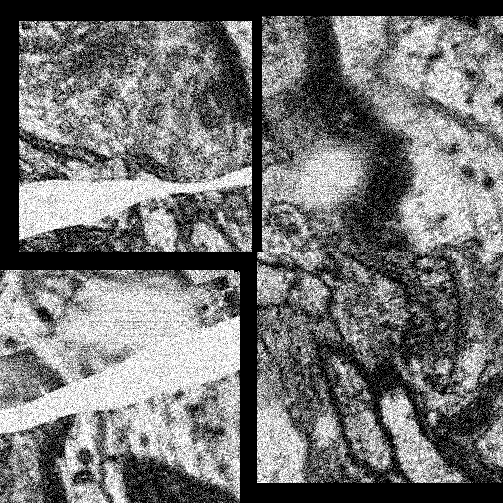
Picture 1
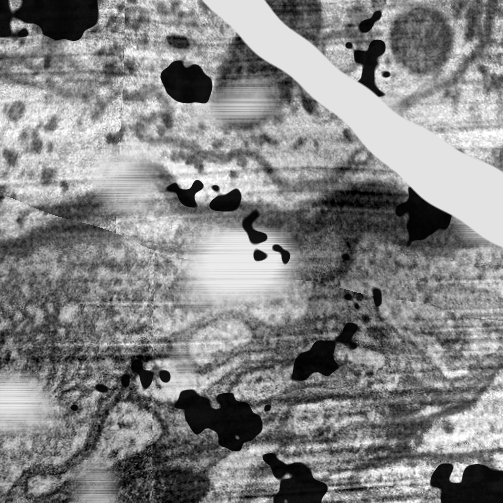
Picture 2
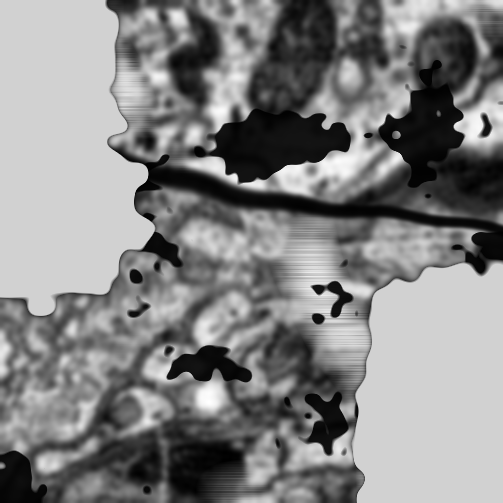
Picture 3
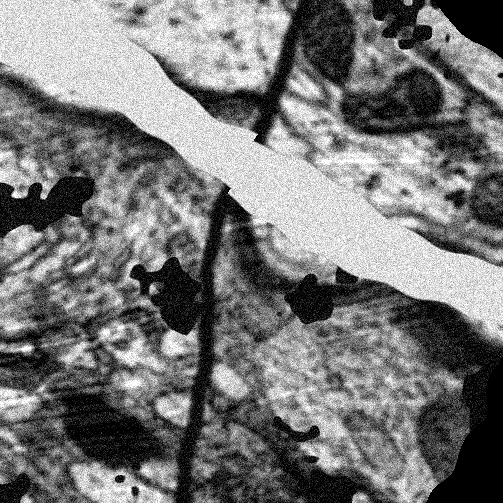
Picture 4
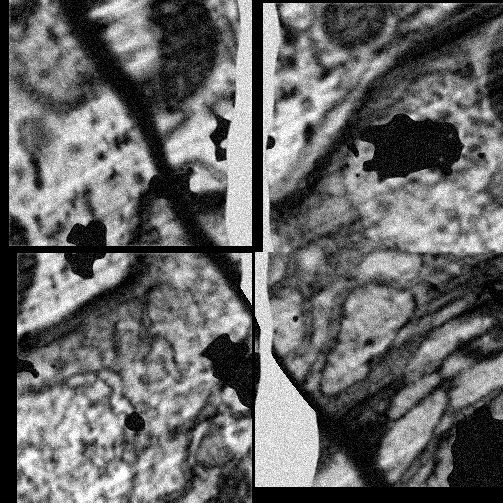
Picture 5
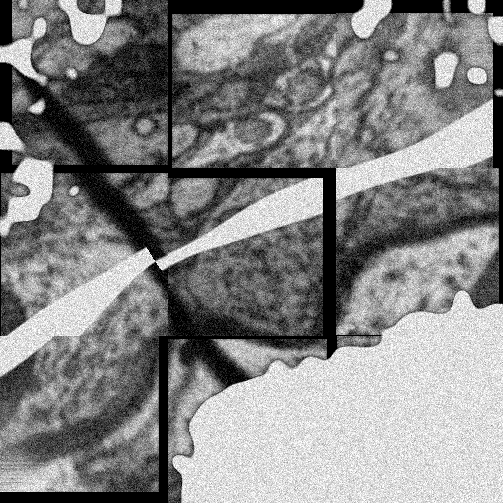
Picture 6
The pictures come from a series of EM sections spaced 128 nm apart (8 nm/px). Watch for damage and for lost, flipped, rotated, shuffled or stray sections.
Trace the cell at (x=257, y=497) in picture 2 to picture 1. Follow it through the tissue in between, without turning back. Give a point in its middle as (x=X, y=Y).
(x=262, y=284)

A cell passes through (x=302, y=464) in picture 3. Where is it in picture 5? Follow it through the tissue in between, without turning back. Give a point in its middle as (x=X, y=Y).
(x=473, y=380)

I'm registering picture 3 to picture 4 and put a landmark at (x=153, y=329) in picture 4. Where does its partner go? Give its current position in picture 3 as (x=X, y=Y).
(x=190, y=345)

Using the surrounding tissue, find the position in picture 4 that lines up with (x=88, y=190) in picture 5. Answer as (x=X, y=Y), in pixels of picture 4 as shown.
(x=246, y=44)

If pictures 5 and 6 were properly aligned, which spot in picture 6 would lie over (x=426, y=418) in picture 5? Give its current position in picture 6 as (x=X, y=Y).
(x=85, y=56)

